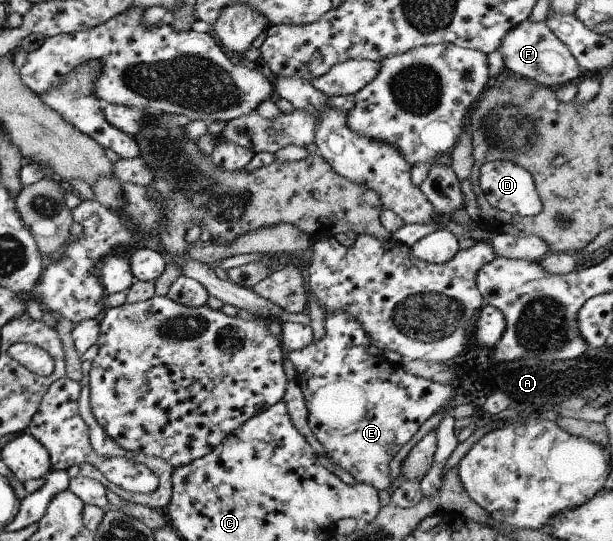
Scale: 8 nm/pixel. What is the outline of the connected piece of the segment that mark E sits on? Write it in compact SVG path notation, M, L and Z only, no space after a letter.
M347 313L326 314L326 335L301 350L286 353L294 364L297 377L294 381L302 390L308 410L308 425L329 459L346 469L356 482L367 483L378 491L391 490L388 464L400 448L412 439L424 421L443 411L452 398L451 384L430 381L408 373L402 363L387 361L372 349L370 338L362 324Z

